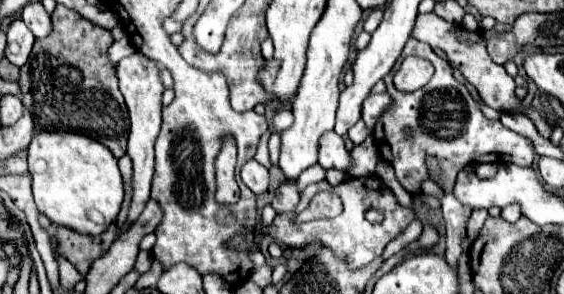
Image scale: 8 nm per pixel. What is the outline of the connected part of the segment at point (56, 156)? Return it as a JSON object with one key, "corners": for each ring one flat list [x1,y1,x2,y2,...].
{"corners":[[38,133,28,147,28,169,36,207,54,225,72,227,72,231,80,231,80,235,102,235,118,219,124,201,124,179,118,169,118,159,98,141,76,133]]}

